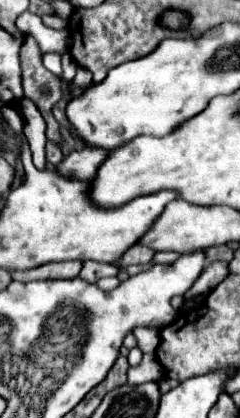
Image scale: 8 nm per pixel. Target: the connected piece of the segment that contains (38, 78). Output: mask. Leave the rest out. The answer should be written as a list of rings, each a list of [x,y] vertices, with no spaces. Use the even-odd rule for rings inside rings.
[[[26,35],[22,49],[20,49],[20,65],[22,65],[22,85],[24,85],[24,97],[32,99],[40,113],[44,115],[48,123],[48,139],[56,145],[62,145],[64,139],[60,135],[60,125],[52,115],[52,107],[64,97],[62,89],[62,77],[50,73],[42,63],[42,49],[38,47],[36,39],[32,35]],[[42,87],[50,89],[50,95],[42,93]]]

